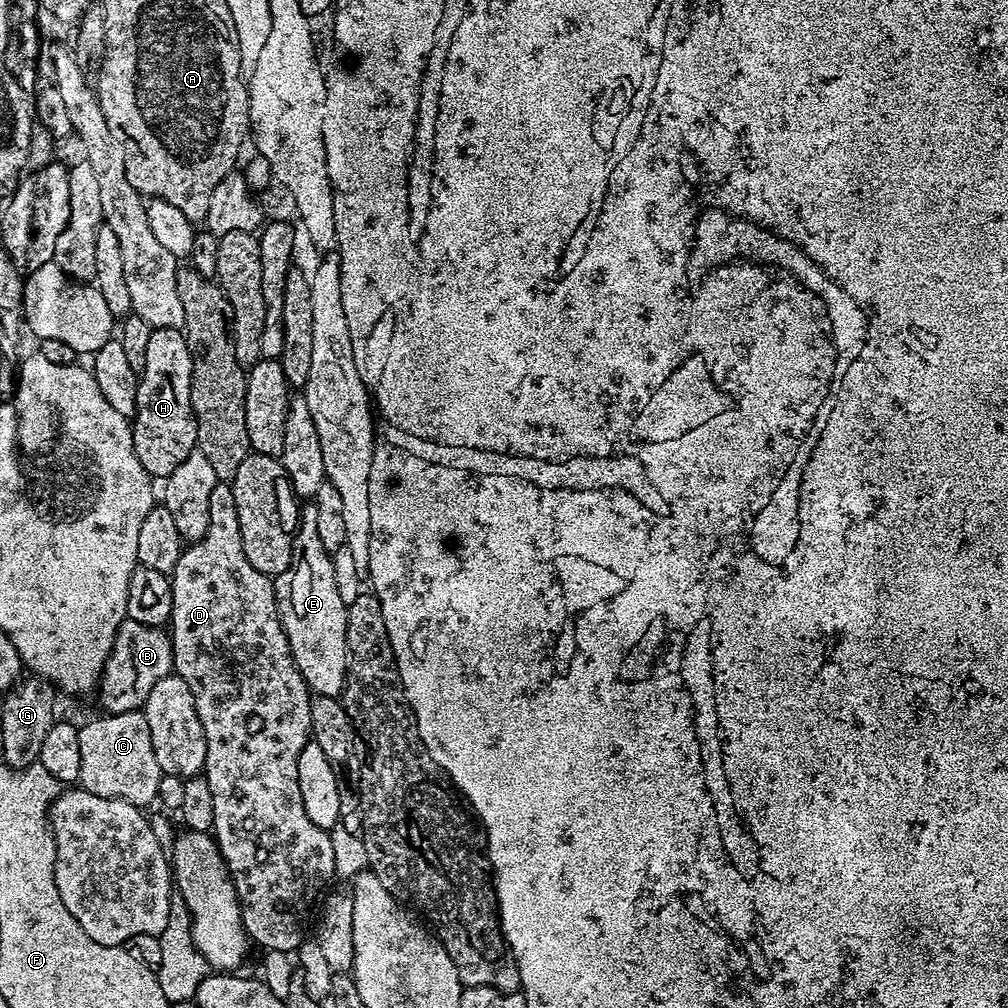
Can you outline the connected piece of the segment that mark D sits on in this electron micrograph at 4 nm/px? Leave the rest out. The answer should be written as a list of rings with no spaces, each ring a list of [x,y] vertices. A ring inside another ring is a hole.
[[[217,482],[214,486],[214,490],[210,494],[210,526],[206,526],[206,534],[202,539],[189,543],[181,551],[178,566],[174,566],[174,570],[170,573],[170,579],[172,581],[170,635],[174,654],[172,666],[175,675],[180,676],[182,682],[186,682],[186,686],[190,686],[190,694],[194,694],[194,710],[198,710],[198,718],[202,722],[202,730],[206,734],[206,762],[202,774],[210,782],[210,794],[214,794],[214,822],[211,835],[216,841],[218,850],[228,867],[230,878],[234,882],[244,930],[248,934],[249,941],[253,945],[261,944],[262,949],[267,951],[282,951],[292,954],[309,935],[308,923],[311,920],[313,923],[318,901],[325,889],[329,887],[327,884],[337,875],[336,862],[329,831],[320,829],[310,822],[310,817],[306,814],[306,809],[302,804],[302,795],[298,786],[298,756],[312,735],[310,689],[294,662],[280,615],[276,609],[276,585],[273,577],[254,570],[254,566],[250,566],[250,558],[246,558],[246,550],[242,550],[242,538],[238,526],[238,506],[234,506],[234,490],[231,483]]]

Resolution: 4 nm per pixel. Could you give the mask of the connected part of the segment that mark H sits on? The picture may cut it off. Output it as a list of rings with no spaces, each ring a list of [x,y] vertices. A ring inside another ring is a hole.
[[[153,328],[150,334],[150,343],[146,345],[146,366],[138,374],[138,398],[136,399],[136,415],[131,417],[132,441],[134,442],[134,454],[138,454],[138,462],[148,471],[148,475],[153,478],[166,478],[191,452],[197,451],[196,447],[196,419],[192,413],[192,403],[190,402],[190,382],[192,381],[192,359],[188,343],[183,331],[179,328]]]

